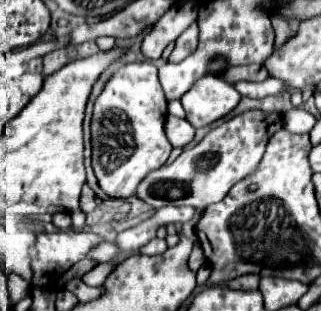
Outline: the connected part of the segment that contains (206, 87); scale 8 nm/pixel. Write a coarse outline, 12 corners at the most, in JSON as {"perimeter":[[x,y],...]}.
{"perimeter":[[204,75],[180,101],[186,121],[204,127],[240,97],[222,77]]}

